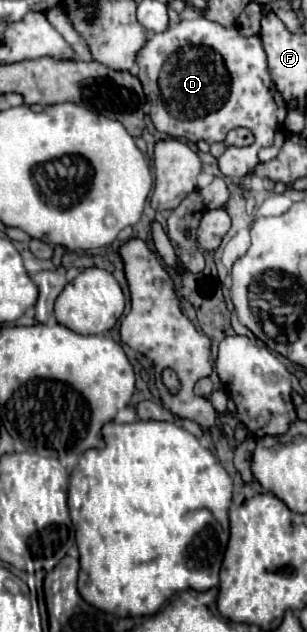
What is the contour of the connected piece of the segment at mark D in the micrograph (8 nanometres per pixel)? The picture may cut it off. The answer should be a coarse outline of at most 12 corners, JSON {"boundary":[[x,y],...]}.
{"boundary":[[180,20],[138,52],[158,132],[252,172],[278,102],[258,36]]}

